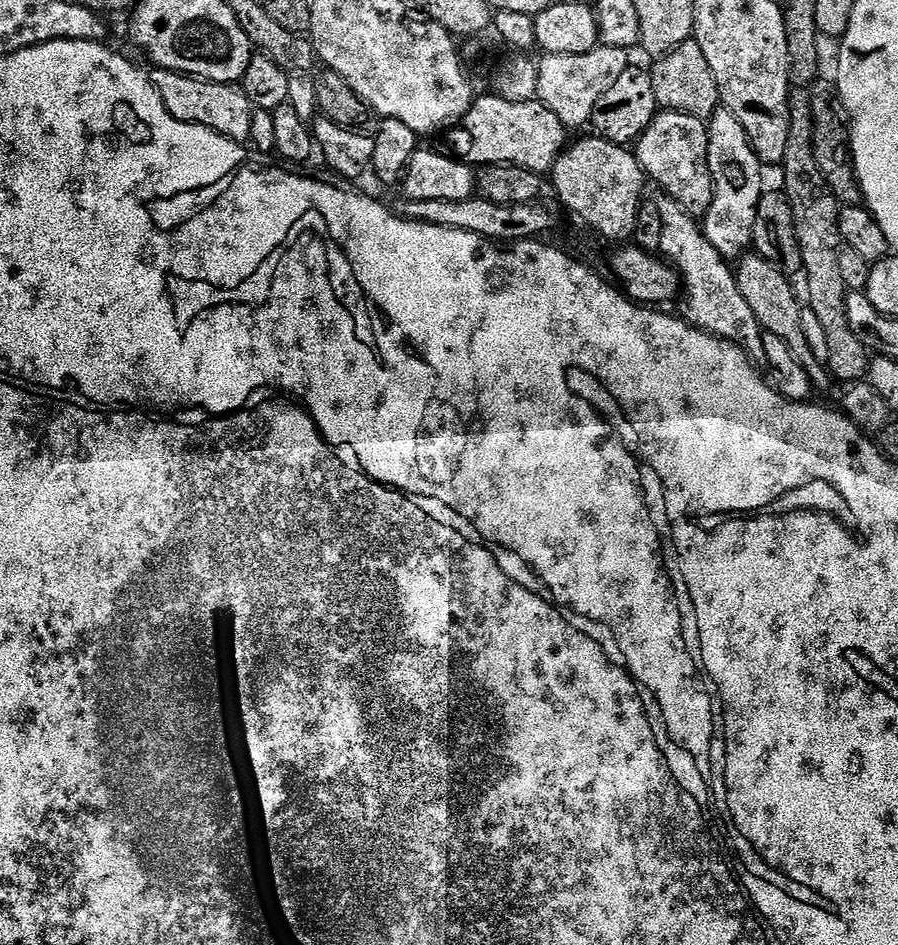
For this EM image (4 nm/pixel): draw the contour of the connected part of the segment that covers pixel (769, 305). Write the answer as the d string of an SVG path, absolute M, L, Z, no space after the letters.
M748 254L739 261L735 269L736 281L746 298L750 302L750 310L754 310L756 320L764 332L778 334L790 346L790 350L797 354L805 354L812 348L812 352L822 362L828 362L830 346L827 344L826 330L822 328L822 322L811 311L805 311L805 316L800 313L800 300L792 289L789 273L781 268L774 260L768 260L759 254Z

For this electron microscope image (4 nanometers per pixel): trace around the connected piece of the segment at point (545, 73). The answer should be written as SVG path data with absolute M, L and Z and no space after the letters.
M597 46L584 54L560 54L545 55L541 61L540 75L541 84L538 99L554 114L558 114L560 121L569 129L580 128L587 125L596 112L598 102L606 90L622 78L630 67L629 49L609 48Z

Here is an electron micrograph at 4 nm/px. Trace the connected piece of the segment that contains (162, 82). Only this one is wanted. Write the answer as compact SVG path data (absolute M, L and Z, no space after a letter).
M156 70L153 73L150 79L160 92L166 110L170 110L176 120L187 124L201 124L203 128L210 128L237 142L247 141L251 137L257 109L252 103L252 97L243 87L236 84L215 84L213 80L186 76L183 72Z

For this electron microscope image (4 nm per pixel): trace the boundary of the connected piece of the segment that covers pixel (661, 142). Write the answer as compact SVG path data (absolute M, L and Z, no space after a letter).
M671 110L657 112L654 122L650 122L650 126L641 134L639 140L635 141L634 151L645 173L651 179L653 176L669 192L667 195L671 199L679 200L692 210L707 209L714 191L714 177L708 166L708 124L701 117Z

